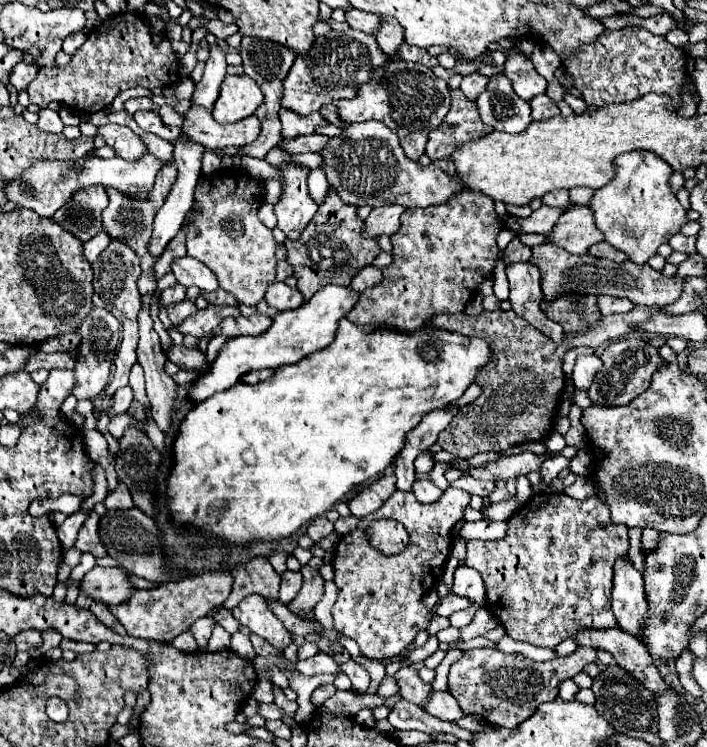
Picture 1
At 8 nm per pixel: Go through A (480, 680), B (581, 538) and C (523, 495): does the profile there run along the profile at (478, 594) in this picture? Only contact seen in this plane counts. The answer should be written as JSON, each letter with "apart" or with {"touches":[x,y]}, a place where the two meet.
{"A":"apart","B":{"touches":[480,577]},"C":"apart"}

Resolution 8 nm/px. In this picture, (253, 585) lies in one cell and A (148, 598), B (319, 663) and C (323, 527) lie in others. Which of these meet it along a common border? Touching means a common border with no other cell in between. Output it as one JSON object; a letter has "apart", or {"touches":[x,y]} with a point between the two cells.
{"A":{"touches":[230,590]},"B":"apart","C":"apart"}

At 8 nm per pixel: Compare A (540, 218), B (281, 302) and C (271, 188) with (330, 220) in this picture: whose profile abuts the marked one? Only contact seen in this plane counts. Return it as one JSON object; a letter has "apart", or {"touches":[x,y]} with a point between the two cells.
{"A":"apart","B":{"touches":[300,293]},"C":"apart"}

